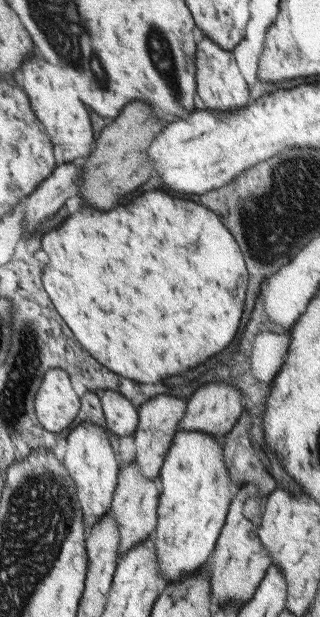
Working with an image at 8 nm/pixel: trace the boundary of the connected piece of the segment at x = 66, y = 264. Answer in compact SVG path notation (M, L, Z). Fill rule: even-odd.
M162 188L150 191L150 193L146 191L144 195L132 199L128 205L122 205L122 207L116 207L110 211L98 211L96 208L92 209L92 207L84 205L72 217L64 219L64 223L58 229L52 229L42 235L44 251L50 257L50 261L44 269L44 289L48 289L48 297L52 297L52 305L56 305L56 309L60 309L60 317L64 317L64 321L68 321L68 327L76 333L76 339L80 341L80 345L84 345L84 349L96 359L99 365L104 366L111 373L136 383L155 384L178 371L184 371L186 367L194 367L194 365L202 363L204 359L212 357L214 353L222 351L238 331L240 313L242 313L242 305L244 305L244 291L246 291L246 269L244 269L240 249L234 243L234 237L220 223L220 219L212 211L208 211L206 207L202 207L198 203L174 199L162 191ZM64 273L72 273L68 277L68 281L64 279ZM74 277L80 279L78 285L74 285Z

